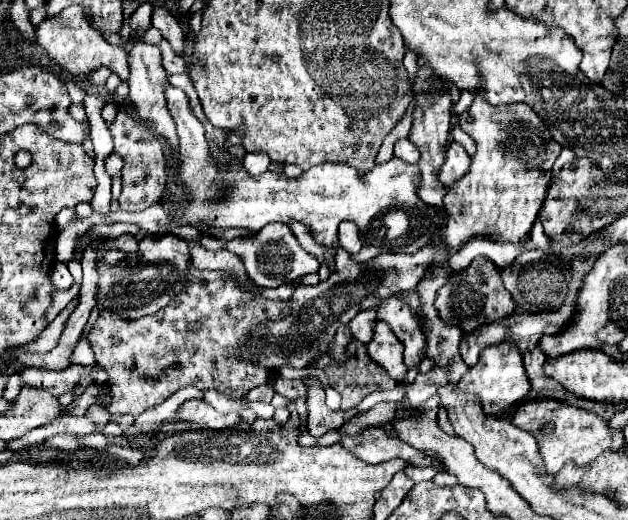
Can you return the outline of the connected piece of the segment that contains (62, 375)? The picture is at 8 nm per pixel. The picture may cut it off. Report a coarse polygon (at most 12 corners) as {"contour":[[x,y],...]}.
{"contour":[[71,364],[65,370],[25,368],[21,386],[53,396],[73,390],[83,376],[105,384],[99,366]]}

